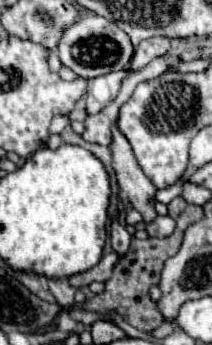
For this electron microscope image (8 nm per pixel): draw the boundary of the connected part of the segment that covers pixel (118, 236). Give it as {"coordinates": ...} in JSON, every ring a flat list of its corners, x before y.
{"coordinates":[[113,216,113,222,111,222,111,244,113,244,113,250,123,256,129,250,129,242,131,242,131,234,119,222,119,216]]}

